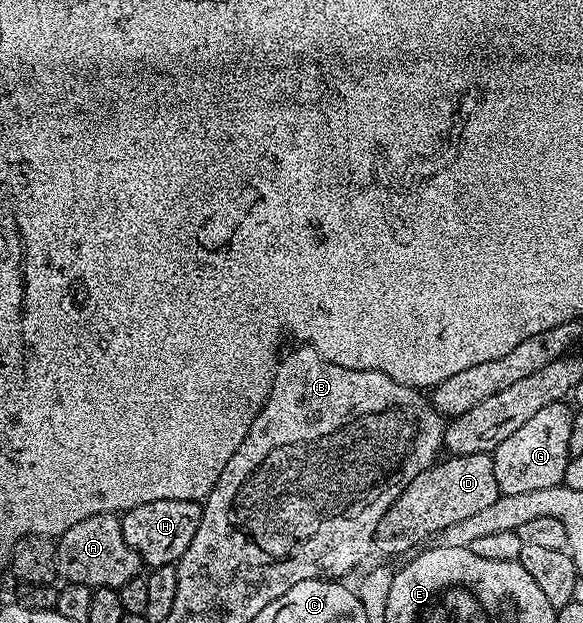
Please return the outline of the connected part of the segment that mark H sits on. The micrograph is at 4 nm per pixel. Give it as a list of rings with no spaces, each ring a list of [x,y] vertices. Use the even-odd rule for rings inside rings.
[[[146,501],[123,512],[120,521],[122,533],[149,568],[161,567],[167,563],[175,565],[180,562],[182,553],[186,553],[190,541],[194,541],[194,533],[200,524],[201,510],[201,504],[196,501]]]

